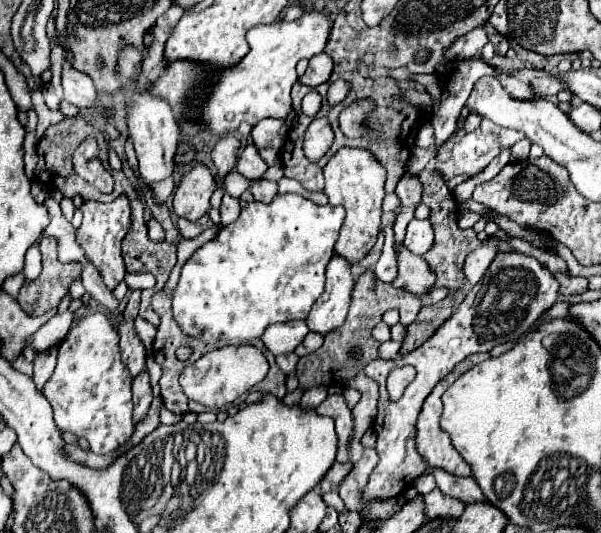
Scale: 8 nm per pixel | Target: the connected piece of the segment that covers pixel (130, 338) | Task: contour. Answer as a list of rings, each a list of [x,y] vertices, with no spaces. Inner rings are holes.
[[[132,291],[128,297],[128,305],[124,309],[124,323],[120,327],[122,363],[128,367],[130,375],[134,375],[134,377],[146,371],[144,345],[134,331],[134,319],[138,315],[138,305],[140,305],[140,291]]]

